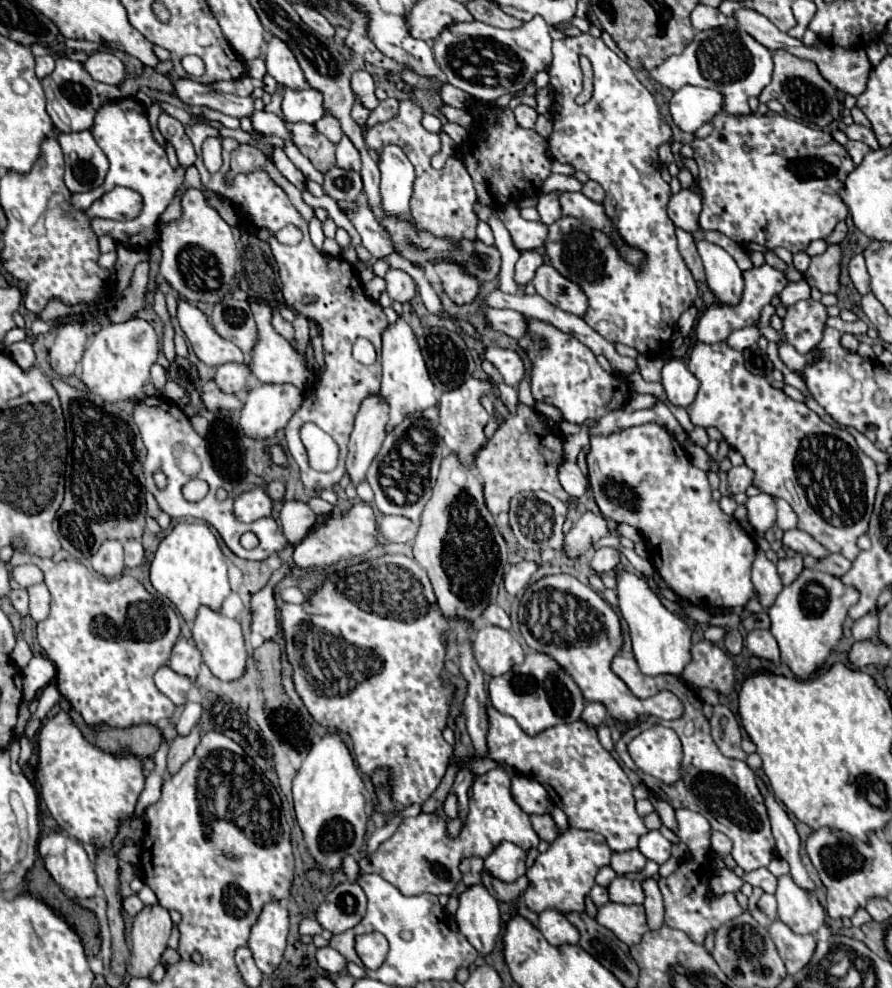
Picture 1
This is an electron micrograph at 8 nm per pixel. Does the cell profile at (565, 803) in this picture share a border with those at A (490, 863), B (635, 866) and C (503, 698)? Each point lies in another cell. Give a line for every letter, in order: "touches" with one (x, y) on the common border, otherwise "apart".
A: apart
B: touches (625, 850)
C: touches (521, 727)

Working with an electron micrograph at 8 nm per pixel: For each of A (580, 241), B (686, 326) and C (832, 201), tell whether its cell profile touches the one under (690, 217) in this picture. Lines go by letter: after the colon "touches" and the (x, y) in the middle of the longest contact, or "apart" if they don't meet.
A: touches (667, 213)
B: apart
C: touches (700, 212)

